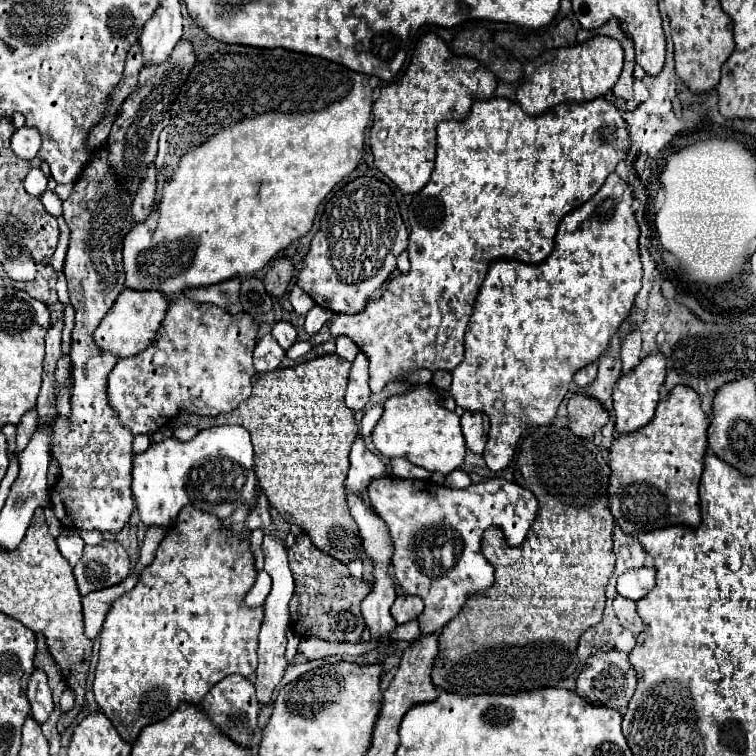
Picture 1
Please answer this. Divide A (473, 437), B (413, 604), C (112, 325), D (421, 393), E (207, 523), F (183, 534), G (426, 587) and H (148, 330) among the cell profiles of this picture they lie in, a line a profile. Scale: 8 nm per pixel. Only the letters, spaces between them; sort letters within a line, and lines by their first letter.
A
B
C H
D
E F
G

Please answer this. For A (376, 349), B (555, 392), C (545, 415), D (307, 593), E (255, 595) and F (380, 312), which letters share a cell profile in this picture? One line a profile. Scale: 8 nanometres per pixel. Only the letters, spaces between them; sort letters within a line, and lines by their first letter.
A F
B C
D
E

